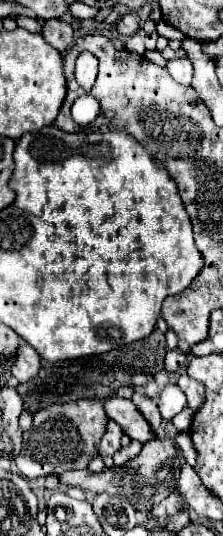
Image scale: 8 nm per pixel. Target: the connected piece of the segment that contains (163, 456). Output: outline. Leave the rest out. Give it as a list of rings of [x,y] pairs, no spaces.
[[[153,438],[143,444],[143,450],[137,458],[129,460],[123,466],[105,468],[103,472],[95,474],[91,470],[73,470],[59,476],[59,482],[63,486],[77,486],[91,494],[97,492],[109,492],[117,496],[125,496],[139,512],[149,512],[155,504],[159,504],[163,498],[167,498],[175,488],[179,486],[179,472],[181,472],[181,460],[175,448],[175,442],[171,438]]]

